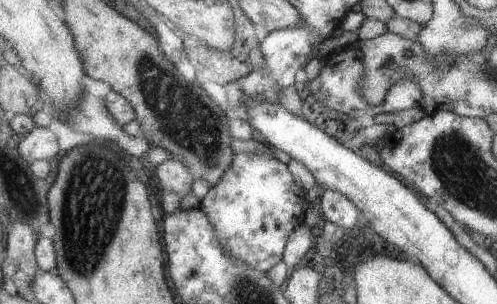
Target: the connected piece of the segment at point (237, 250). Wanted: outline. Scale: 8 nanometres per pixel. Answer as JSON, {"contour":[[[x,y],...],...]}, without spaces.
{"contour":[[[238,153],[222,182],[212,186],[199,208],[214,224],[221,245],[231,257],[267,273],[284,260],[291,234],[305,222],[308,201],[287,164],[274,156]]]}

